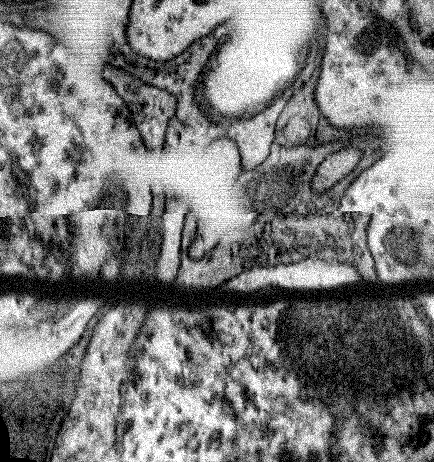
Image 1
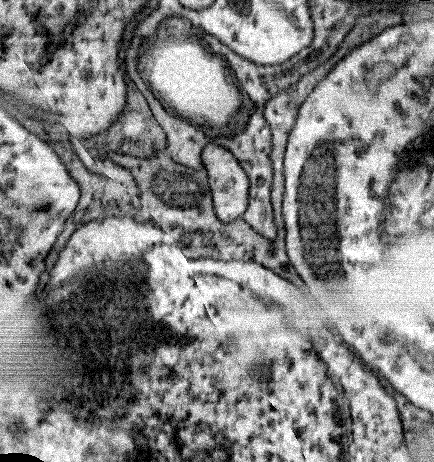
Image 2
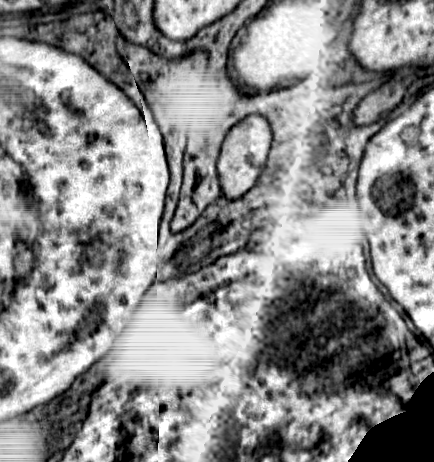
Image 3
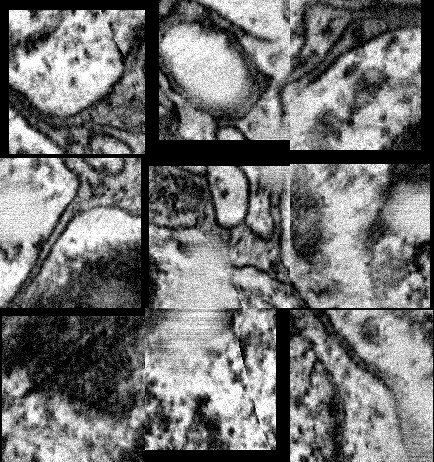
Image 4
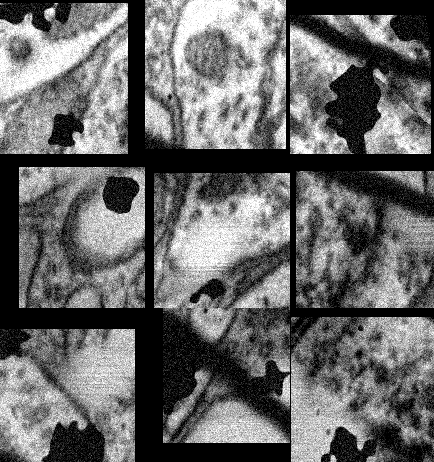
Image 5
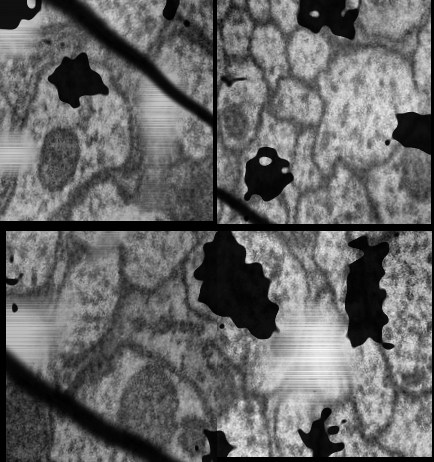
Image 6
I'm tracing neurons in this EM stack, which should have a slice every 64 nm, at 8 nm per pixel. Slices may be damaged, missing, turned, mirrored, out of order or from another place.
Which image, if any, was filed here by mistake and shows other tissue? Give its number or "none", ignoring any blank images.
6

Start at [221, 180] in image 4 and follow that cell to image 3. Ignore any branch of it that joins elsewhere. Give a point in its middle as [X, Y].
[242, 158]

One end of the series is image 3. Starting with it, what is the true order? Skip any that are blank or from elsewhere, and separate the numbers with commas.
3, 5, 1, 2, 4

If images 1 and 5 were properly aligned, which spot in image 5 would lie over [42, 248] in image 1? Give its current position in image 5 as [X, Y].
[353, 242]

